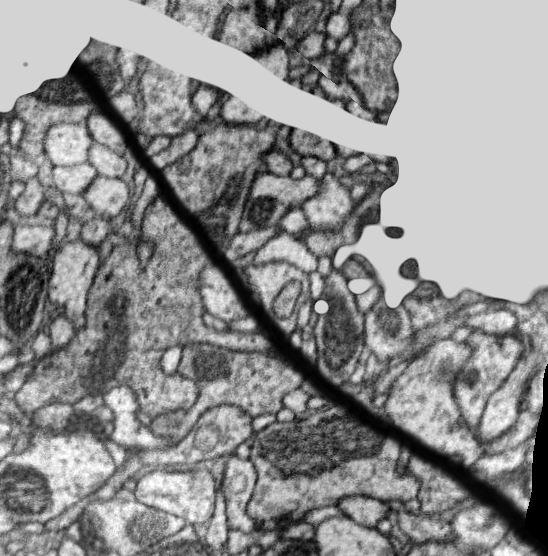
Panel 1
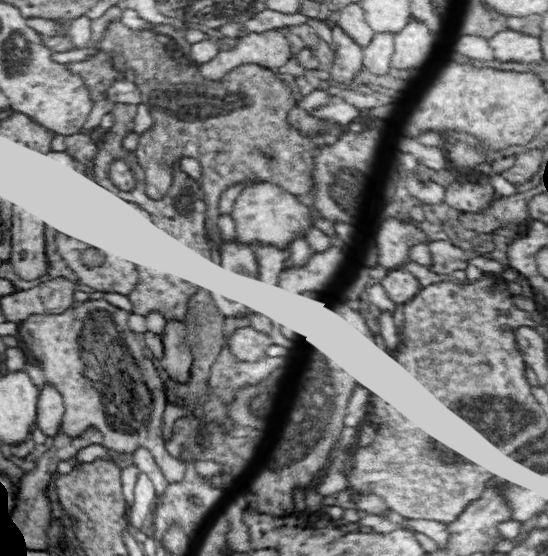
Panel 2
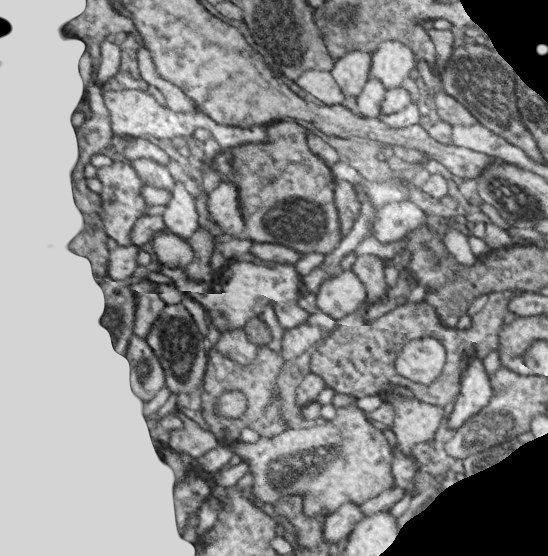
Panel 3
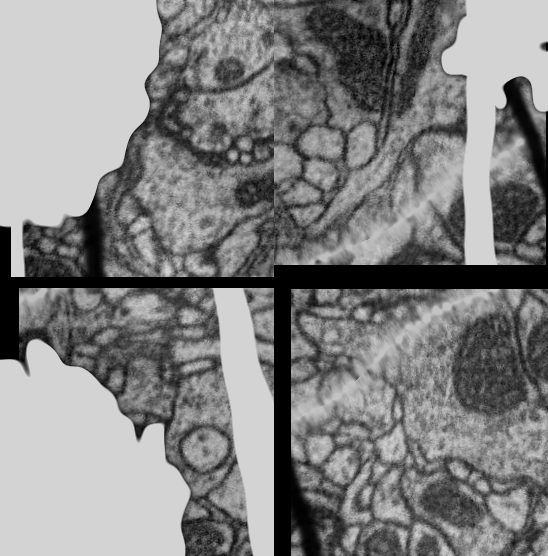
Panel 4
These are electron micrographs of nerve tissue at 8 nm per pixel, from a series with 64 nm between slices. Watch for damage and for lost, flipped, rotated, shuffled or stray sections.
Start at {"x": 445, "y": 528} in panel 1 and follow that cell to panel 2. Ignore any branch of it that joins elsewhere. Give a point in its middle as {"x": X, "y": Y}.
{"x": 27, "y": 527}

